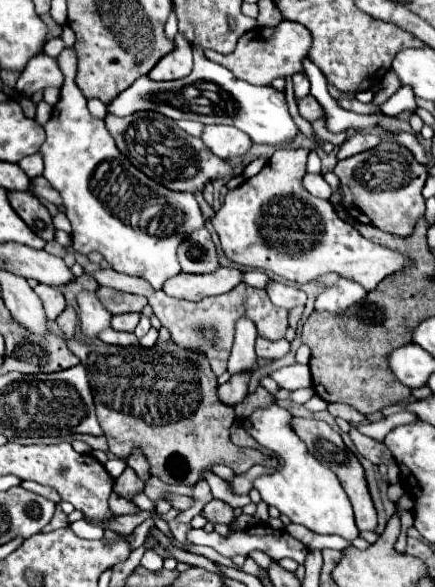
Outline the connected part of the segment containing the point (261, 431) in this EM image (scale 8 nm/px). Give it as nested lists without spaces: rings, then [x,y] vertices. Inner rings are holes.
[[[272,404],[244,418],[242,424],[254,440],[274,450],[284,460],[284,466],[280,470],[276,470],[274,474],[266,474],[254,482],[254,488],[262,494],[262,500],[268,506],[276,506],[280,514],[290,518],[290,522],[302,524],[316,534],[338,534],[346,540],[358,538],[360,532],[354,522],[354,510],[344,488],[340,486],[336,474],[322,466],[292,430],[292,414],[288,410]]]

